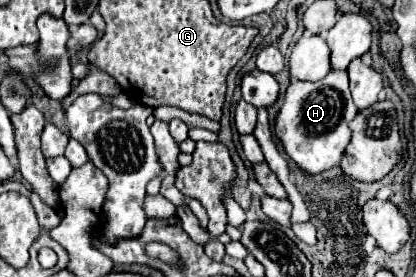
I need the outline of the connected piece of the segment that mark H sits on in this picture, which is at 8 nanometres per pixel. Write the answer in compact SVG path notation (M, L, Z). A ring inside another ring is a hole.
M331 70L317 82L293 80L275 120L275 136L283 142L285 152L297 162L299 168L307 174L319 174L339 164L351 140L349 122L357 112L359 110L353 104L345 70Z

